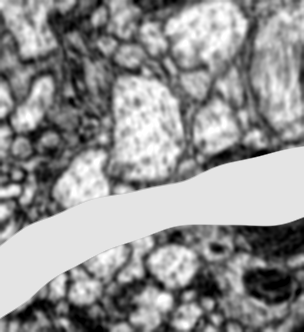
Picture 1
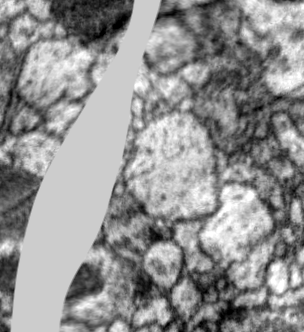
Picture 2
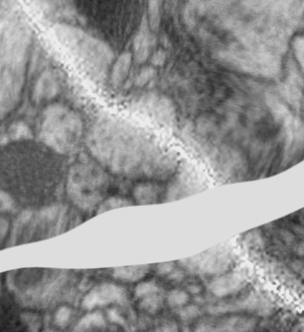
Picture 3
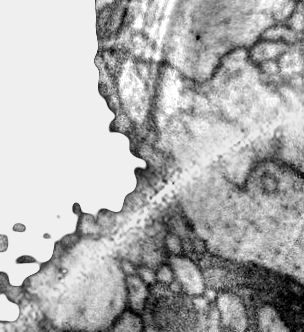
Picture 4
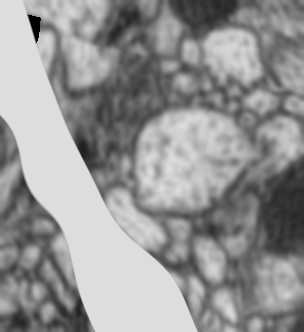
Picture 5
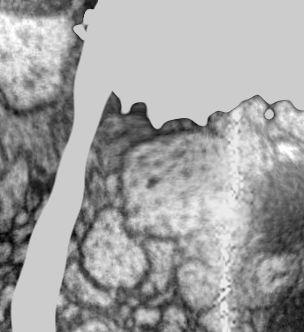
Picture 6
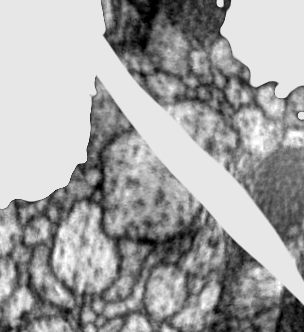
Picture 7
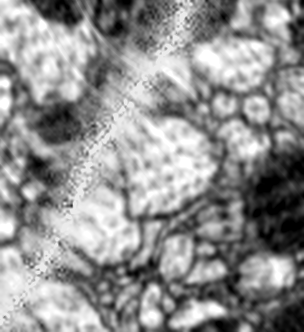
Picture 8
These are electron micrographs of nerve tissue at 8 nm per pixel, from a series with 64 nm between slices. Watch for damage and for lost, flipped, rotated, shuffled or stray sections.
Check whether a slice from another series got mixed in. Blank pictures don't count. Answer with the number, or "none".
4

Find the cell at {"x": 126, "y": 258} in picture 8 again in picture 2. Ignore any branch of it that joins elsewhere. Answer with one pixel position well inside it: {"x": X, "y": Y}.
{"x": 243, "y": 221}

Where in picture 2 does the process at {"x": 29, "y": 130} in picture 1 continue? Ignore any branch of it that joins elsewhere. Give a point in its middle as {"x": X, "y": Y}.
{"x": 299, "y": 149}

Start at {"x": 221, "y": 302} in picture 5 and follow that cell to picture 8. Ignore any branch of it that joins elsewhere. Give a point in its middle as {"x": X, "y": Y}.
{"x": 211, "y": 271}

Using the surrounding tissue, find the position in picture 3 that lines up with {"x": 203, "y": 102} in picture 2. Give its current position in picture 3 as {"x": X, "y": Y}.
{"x": 165, "y": 76}

